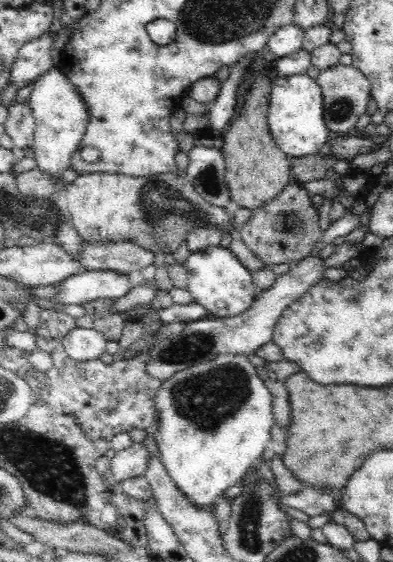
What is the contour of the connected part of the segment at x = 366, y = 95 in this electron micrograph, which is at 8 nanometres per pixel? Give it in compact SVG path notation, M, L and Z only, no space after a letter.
M338 62L334 67L329 67L319 73L317 84L323 92L324 117L329 132L337 135L355 128L359 117L364 115L367 104L372 98L373 88L367 76L353 65L341 65Z

